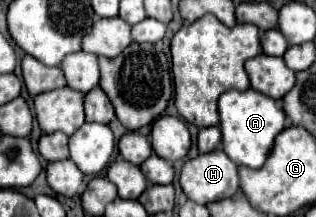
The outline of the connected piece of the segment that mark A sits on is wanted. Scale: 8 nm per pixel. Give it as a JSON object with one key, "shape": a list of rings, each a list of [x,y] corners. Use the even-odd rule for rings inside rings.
{"shape":[[[252,88],[244,92],[228,90],[218,100],[218,112],[220,112],[220,130],[222,130],[222,150],[238,166],[260,168],[272,150],[276,134],[280,134],[286,126],[286,114],[280,108],[280,102]]]}

